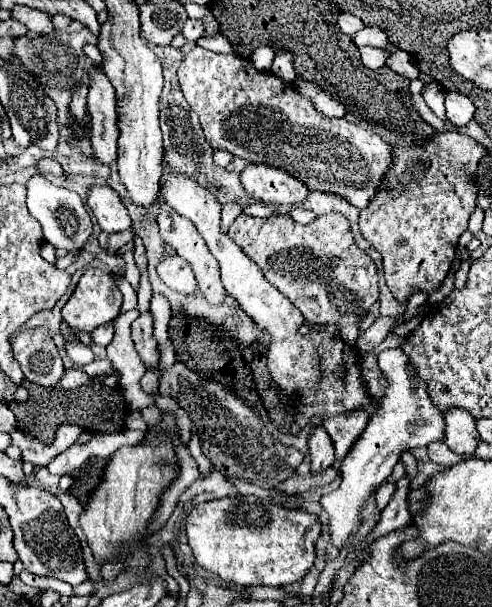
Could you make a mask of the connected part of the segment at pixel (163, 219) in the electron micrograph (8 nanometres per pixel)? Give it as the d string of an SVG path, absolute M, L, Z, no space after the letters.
M159 203L159 209L157 209L155 217L157 217L157 225L159 225L159 233L161 233L163 241L167 245L171 245L175 249L175 253L181 255L193 267L195 279L199 283L199 289L205 293L205 297L209 299L209 303L213 303L213 305L221 303L223 297L225 297L225 289L223 289L223 283L221 283L221 277L219 277L219 267L217 267L217 261L213 259L213 255L209 253L205 241L201 239L197 227L189 219L185 219L183 215L179 215L167 203Z

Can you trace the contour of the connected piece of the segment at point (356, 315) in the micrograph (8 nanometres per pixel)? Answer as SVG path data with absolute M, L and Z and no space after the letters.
M329 213L315 219L309 225L295 223L289 215L271 215L271 217L251 217L239 215L235 223L229 227L229 237L243 249L247 257L251 257L265 273L265 279L277 287L301 313L309 323L335 323L341 329L341 337L347 343L355 343L359 337L359 323L367 315L369 307L379 297L377 287L377 269L373 259L363 253L349 231L349 221L341 213Z

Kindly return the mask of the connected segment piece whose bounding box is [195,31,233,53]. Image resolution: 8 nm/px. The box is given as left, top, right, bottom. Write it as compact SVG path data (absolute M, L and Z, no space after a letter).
M217 31L215 35L203 35L195 41L197 45L205 47L205 49L211 49L211 51L225 51L225 53L233 53L233 47L231 43L223 37L221 31Z

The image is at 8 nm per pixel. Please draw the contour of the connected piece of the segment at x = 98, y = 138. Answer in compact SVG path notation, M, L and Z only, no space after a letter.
M91 69L91 87L89 87L89 129L91 129L91 147L97 159L111 165L117 159L117 107L115 107L115 89L107 75L101 69Z

